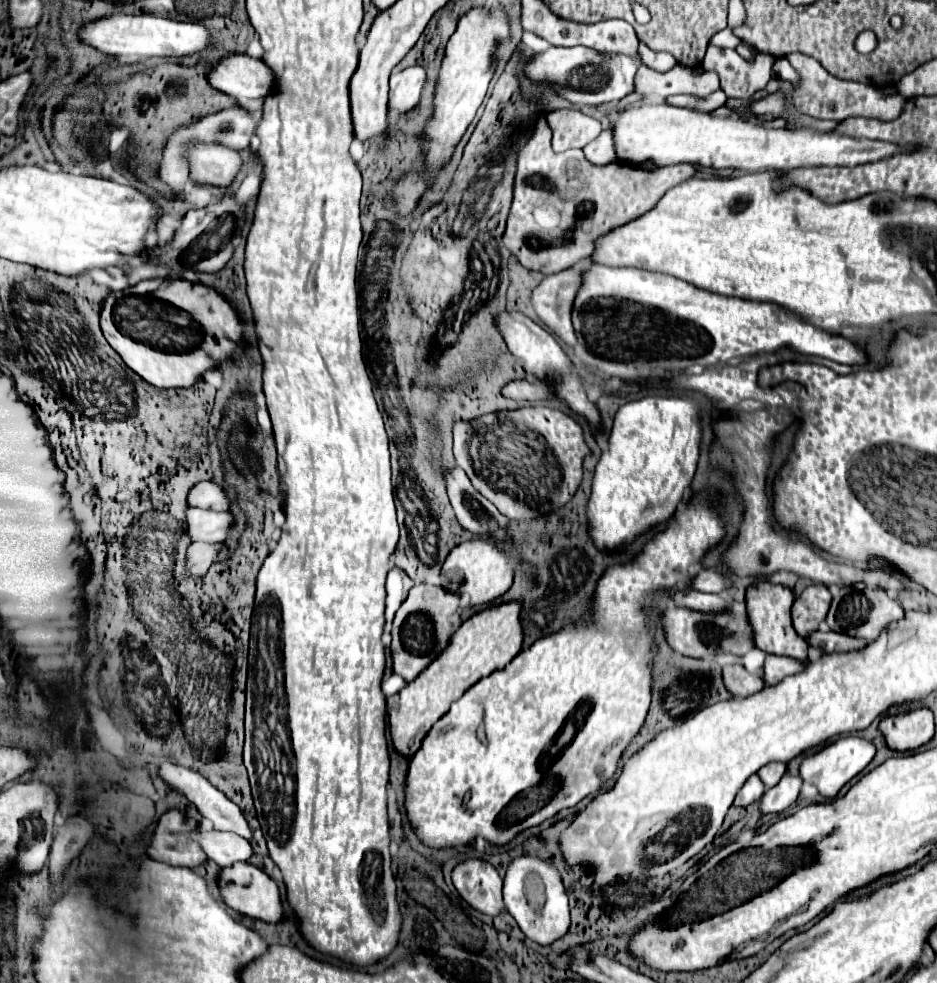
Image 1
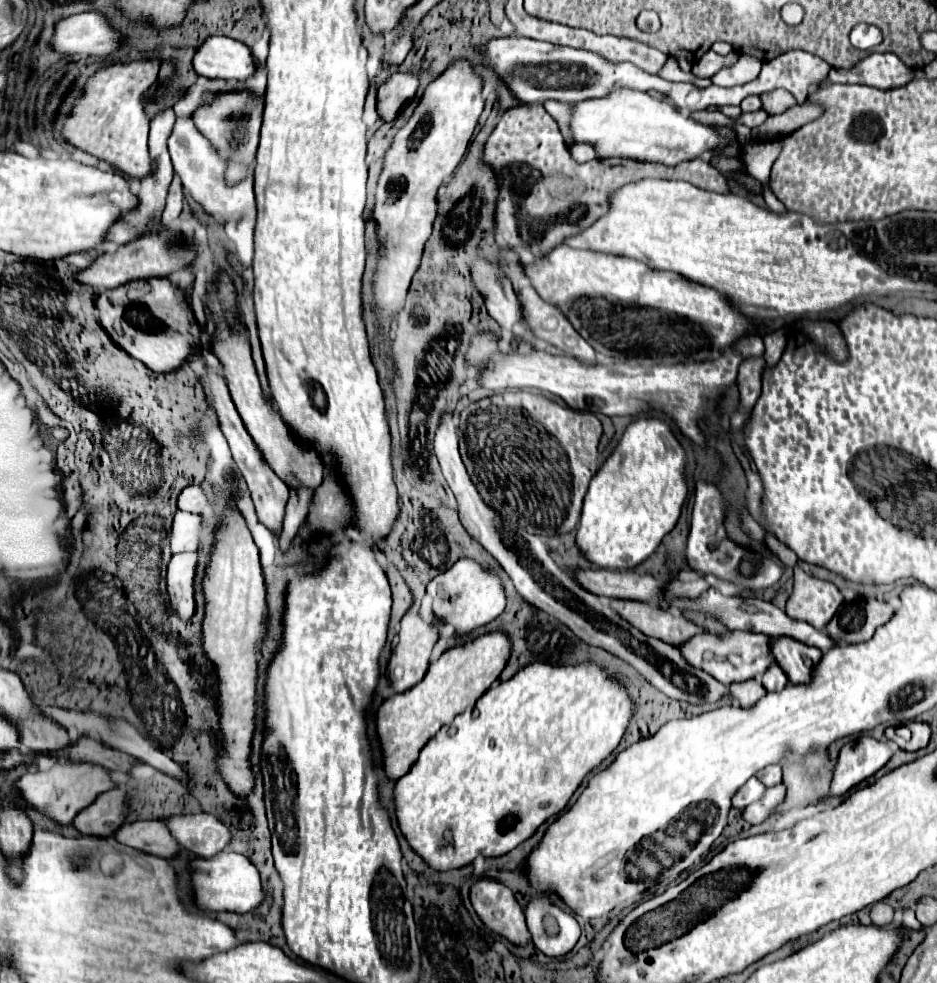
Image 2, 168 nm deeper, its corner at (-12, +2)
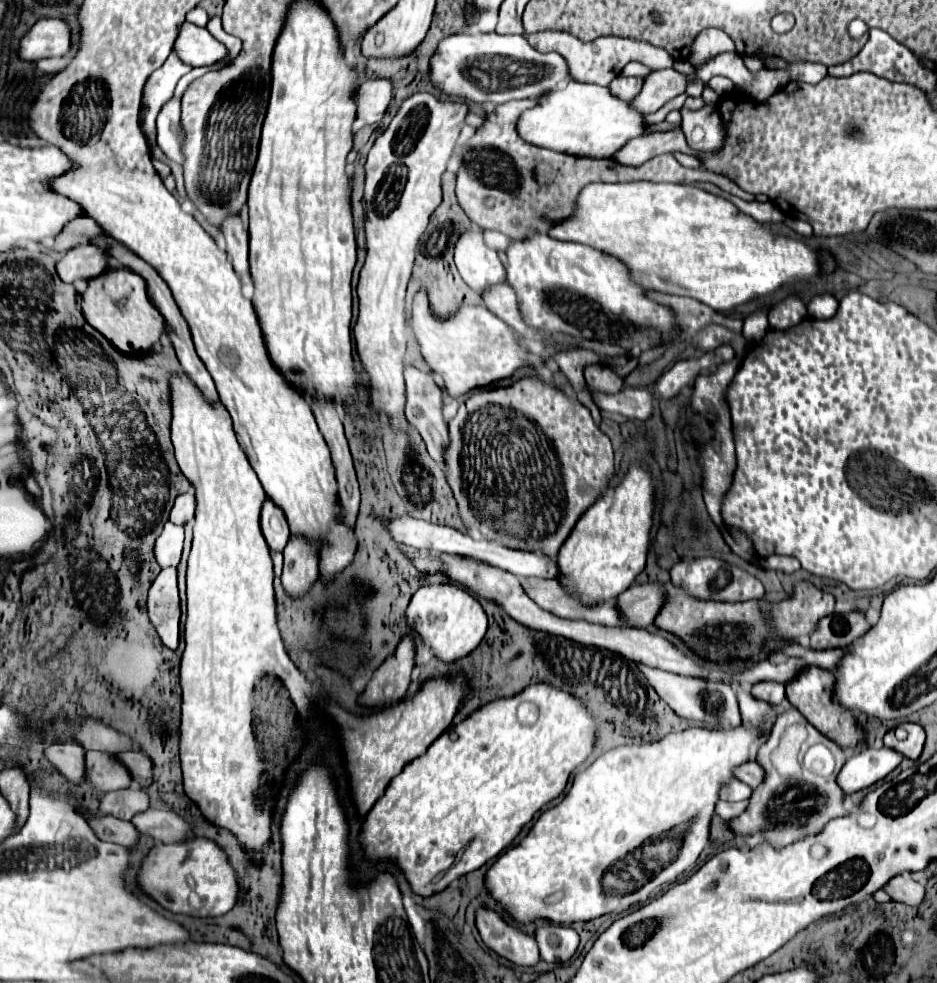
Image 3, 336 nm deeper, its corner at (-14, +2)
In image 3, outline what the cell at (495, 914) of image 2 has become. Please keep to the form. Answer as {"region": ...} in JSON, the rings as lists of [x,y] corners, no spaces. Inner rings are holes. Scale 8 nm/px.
{"region":[[[478,910],[476,928],[482,942],[498,956],[514,962],[516,966],[536,966],[540,960],[538,944],[532,936],[506,924],[492,910]]]}

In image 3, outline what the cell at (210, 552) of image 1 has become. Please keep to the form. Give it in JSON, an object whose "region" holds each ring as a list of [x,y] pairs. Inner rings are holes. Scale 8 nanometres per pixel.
{"region":[[[164,568],[148,590],[148,618],[154,624],[162,644],[178,648],[180,638],[180,598],[176,586],[176,568]]]}

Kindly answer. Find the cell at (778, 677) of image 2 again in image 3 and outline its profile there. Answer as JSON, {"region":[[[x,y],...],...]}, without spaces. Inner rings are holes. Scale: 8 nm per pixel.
{"region":[[[770,682],[754,684],[752,690],[750,690],[750,694],[752,694],[754,698],[758,698],[758,700],[768,702],[770,706],[780,704],[780,702],[786,698],[786,690],[784,690],[784,686],[780,686],[780,684],[770,684]]]}

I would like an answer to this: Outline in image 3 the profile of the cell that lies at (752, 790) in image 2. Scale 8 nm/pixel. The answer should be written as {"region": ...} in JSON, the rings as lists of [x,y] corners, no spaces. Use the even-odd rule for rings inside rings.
{"region":[[[732,778],[728,780],[722,788],[720,788],[720,798],[728,800],[728,802],[738,802],[738,800],[748,800],[748,796],[752,794],[752,788],[748,788],[746,784],[742,784],[740,780]]]}

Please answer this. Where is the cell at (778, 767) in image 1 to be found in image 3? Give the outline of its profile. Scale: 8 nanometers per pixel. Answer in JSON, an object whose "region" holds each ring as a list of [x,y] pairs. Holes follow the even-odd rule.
{"region":[[[744,762],[742,766],[734,768],[732,774],[734,774],[734,778],[738,778],[744,784],[748,784],[750,788],[756,788],[764,780],[764,770],[756,762]]]}

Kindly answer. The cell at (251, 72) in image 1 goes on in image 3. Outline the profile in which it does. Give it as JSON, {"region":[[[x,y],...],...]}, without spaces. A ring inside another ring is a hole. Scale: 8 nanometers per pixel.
{"region":[[[184,22],[178,28],[174,52],[188,66],[214,66],[226,58],[226,46],[206,28],[198,28],[190,22]]]}

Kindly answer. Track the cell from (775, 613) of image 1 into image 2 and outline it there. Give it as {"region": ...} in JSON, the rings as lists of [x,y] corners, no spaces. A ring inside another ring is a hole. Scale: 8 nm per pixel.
{"region":[[[788,636],[770,638],[770,650],[772,650],[774,658],[778,660],[778,664],[782,664],[782,668],[786,668],[790,682],[798,682],[798,684],[804,684],[806,680],[810,680],[810,672],[822,656],[822,652],[818,648],[802,644]]]}

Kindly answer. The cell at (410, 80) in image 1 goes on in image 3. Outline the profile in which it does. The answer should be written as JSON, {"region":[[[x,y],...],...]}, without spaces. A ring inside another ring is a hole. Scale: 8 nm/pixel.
{"region":[[[366,80],[354,92],[356,100],[356,122],[362,124],[376,124],[380,122],[382,114],[388,108],[392,98],[392,84],[390,80]]]}

